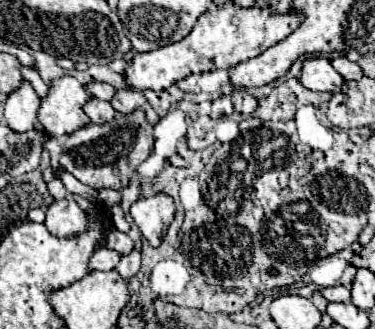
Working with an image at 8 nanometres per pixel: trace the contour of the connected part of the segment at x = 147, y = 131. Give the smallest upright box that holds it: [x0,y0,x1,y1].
[60,109,154,189]

